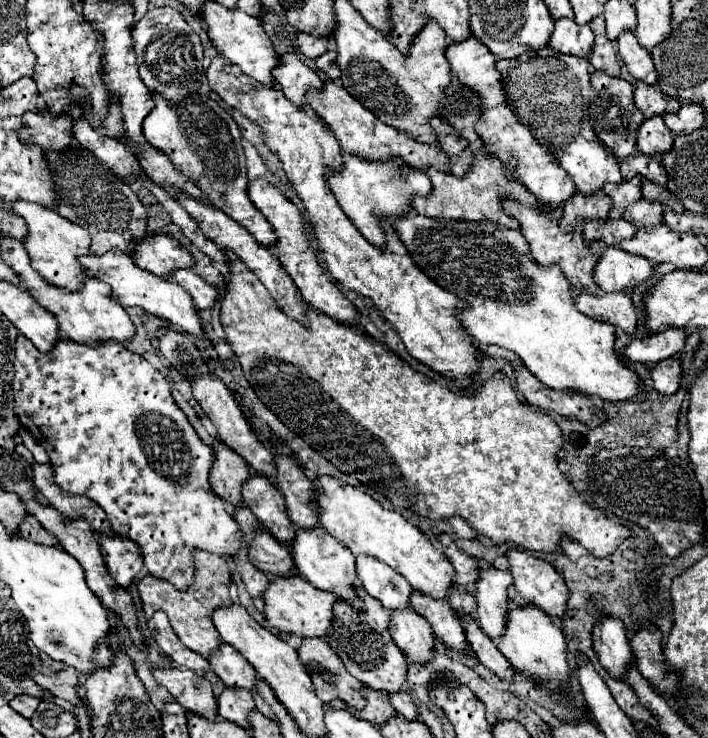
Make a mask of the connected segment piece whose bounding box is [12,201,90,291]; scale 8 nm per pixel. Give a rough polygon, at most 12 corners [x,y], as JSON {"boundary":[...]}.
{"boundary":[[14,201],[32,267],[70,291],[86,273],[86,229],[54,209]]}

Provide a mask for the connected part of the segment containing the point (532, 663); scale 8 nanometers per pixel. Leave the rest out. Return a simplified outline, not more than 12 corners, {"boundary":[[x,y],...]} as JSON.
{"boundary":[[536,605],[510,607],[496,647],[514,669],[568,677],[558,623]]}

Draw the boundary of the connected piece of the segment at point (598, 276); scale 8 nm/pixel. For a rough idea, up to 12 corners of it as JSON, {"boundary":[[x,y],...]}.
{"boundary":[[606,247],[594,281],[612,293],[636,287],[652,271],[648,259]]}

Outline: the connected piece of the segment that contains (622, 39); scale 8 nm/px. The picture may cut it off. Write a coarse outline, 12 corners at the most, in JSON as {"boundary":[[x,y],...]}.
{"boundary":[[626,29],[618,51],[634,79],[654,85],[656,69],[650,51]]}

